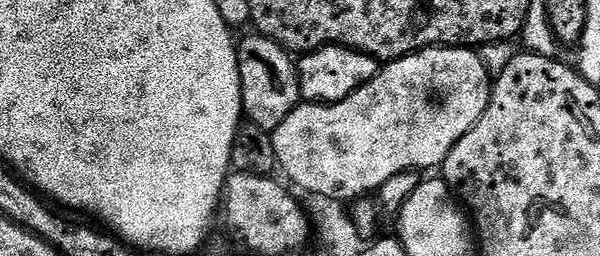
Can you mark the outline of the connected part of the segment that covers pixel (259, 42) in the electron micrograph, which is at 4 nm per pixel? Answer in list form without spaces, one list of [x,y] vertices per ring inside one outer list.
[[[261,34],[253,35],[246,36],[243,40],[239,39],[236,44],[242,87],[242,110],[249,123],[260,126],[265,132],[273,133],[274,128],[280,126],[280,122],[284,122],[284,118],[288,118],[288,114],[292,114],[292,110],[297,108],[302,100],[302,91],[298,85],[298,70],[291,53],[287,52],[281,44]]]

